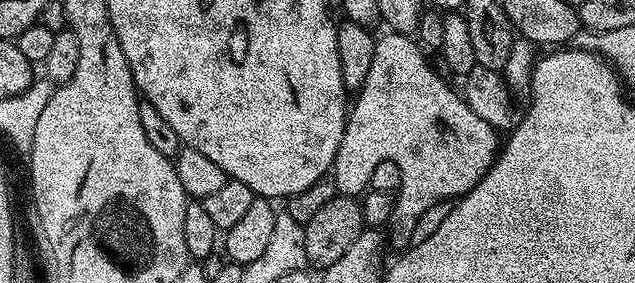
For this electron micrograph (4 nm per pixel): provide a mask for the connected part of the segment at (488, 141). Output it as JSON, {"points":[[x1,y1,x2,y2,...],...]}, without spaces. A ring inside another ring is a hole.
{"points":[[385,33,375,45,375,57,371,57,371,73,367,73,361,90,356,92,351,110,345,120,343,141,335,153,331,174,338,192,342,195,360,196,368,188,371,172,379,161,395,161,401,174,401,189,396,192,393,212,387,224,387,243,400,253,413,243,417,218,431,209,431,205,456,201,466,195,493,168,499,154,498,128,479,117,433,72,425,60,426,52,416,38,396,33]]}

